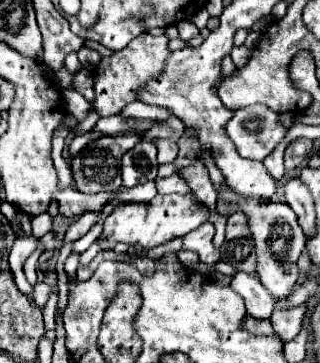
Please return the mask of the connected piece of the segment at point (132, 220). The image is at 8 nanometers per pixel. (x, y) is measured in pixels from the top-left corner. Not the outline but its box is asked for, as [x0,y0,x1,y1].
[101,195,209,249]

